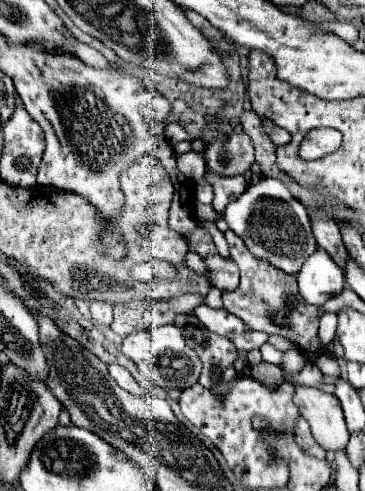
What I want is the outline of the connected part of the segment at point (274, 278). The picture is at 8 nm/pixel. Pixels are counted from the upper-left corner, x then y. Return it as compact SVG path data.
M231 229L225 231L225 239L229 243L229 257L237 263L241 271L241 283L235 291L223 291L223 307L243 319L255 331L275 333L295 341L301 351L311 353L311 361L315 361L315 357L327 349L317 341L319 309L315 305L303 303L293 275L287 275L267 263L259 263L259 259L251 259L251 253Z

